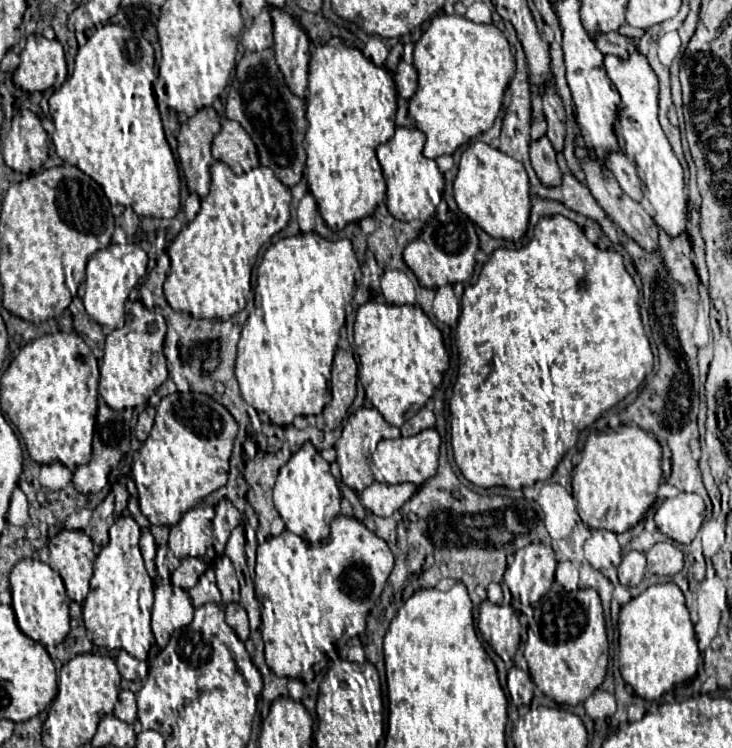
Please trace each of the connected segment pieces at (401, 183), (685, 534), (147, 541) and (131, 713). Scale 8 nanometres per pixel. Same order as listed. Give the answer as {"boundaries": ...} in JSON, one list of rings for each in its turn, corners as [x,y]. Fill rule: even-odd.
{"boundaries":[[[[397,128],[391,140],[377,146],[377,158],[387,182],[387,208],[391,216],[403,222],[427,222],[435,214],[435,208],[441,200],[441,192],[445,188],[445,178],[439,172],[437,162],[423,156],[423,146],[425,134],[417,128]]],[[[681,492],[679,496],[665,500],[655,514],[657,528],[681,544],[693,542],[701,528],[703,518],[705,518],[703,498],[687,492]]],[[[143,528],[143,536],[141,536],[141,553],[144,559],[144,564],[147,566],[147,572],[151,578],[157,576],[156,566],[155,566],[155,556],[156,556],[157,545],[155,538],[149,534],[147,528]]],[[[121,690],[119,694],[119,702],[115,704],[113,714],[123,720],[133,724],[137,720],[137,704],[135,704],[135,694],[131,690]]]]}

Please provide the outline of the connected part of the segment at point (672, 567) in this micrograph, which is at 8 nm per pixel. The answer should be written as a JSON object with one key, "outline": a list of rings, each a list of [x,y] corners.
{"outline":[[[659,542],[647,552],[647,570],[659,576],[673,576],[683,568],[683,552],[671,542]]]}

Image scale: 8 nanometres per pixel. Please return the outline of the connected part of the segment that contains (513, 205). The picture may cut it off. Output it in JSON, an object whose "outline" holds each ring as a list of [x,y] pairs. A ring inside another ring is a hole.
{"outline":[[[471,142],[459,160],[459,172],[453,182],[455,202],[463,214],[467,214],[489,236],[517,242],[525,236],[529,224],[529,178],[517,160],[491,148],[485,142]]]}

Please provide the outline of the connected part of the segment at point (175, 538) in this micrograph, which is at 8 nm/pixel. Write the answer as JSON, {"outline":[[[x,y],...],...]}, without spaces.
{"outline":[[[211,506],[191,508],[179,520],[179,524],[171,528],[169,548],[177,558],[187,558],[187,556],[199,558],[207,552],[213,538],[213,526],[211,526],[213,516],[215,510]]]}

